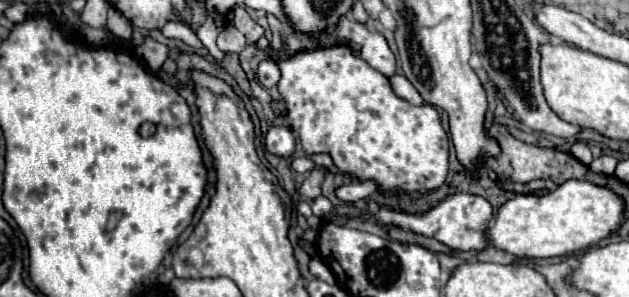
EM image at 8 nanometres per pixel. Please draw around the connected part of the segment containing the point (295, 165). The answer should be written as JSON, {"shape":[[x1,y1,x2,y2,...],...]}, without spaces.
{"shape":[[306,156,294,158,291,162,291,168,296,172,309,172,309,170,313,170,313,168,319,168,319,170,325,172,323,166,317,166,311,158]]}

